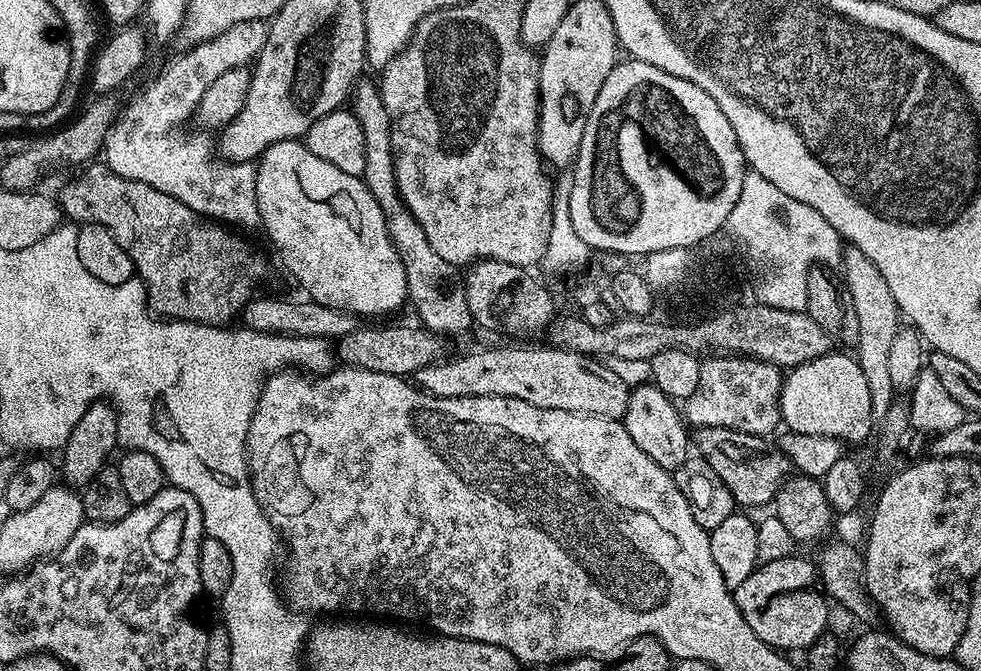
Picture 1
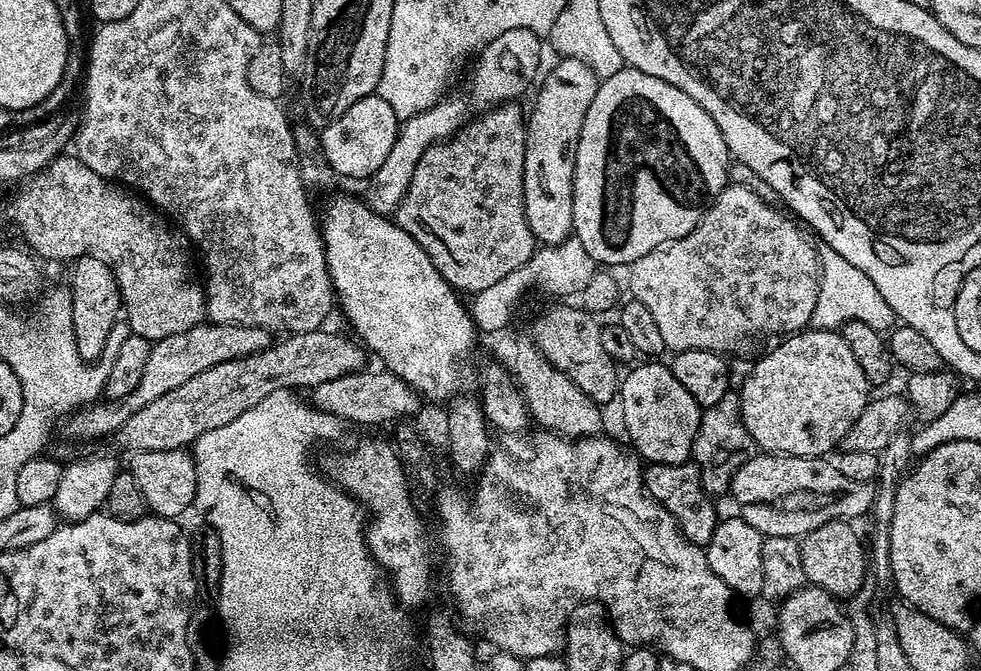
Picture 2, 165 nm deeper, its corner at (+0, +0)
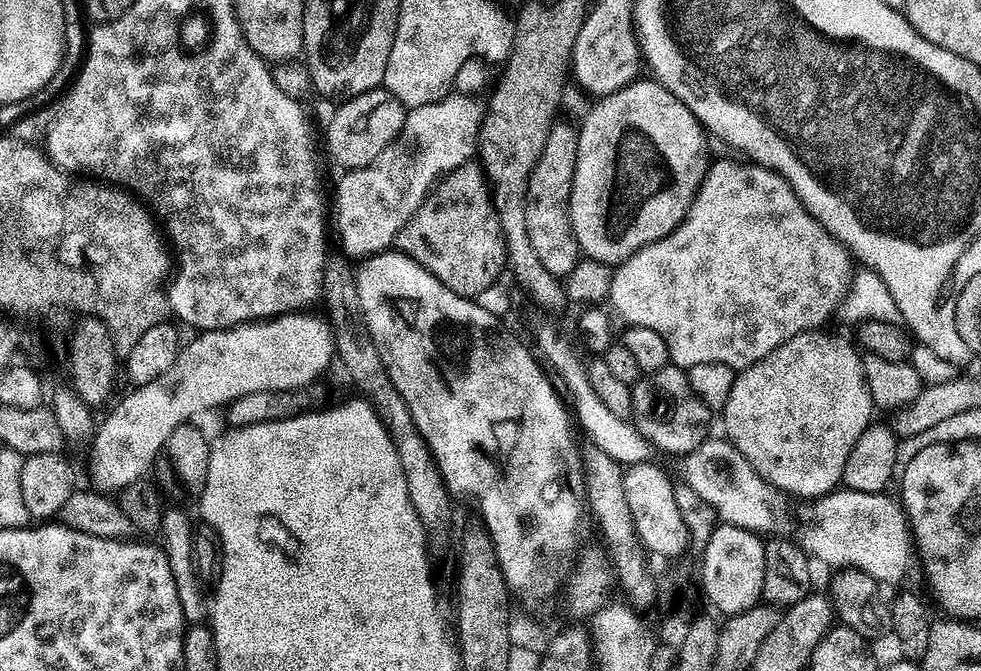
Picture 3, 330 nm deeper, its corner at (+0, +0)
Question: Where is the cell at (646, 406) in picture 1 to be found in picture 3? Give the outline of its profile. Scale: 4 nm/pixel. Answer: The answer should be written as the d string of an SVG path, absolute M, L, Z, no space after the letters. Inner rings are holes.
M669 366L641 375L638 383L631 385L631 390L634 398L632 417L636 431L643 439L645 436L654 447L683 458L689 452L697 451L709 439L708 427L714 420L714 414L706 402L694 394L685 369Z

